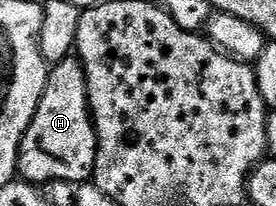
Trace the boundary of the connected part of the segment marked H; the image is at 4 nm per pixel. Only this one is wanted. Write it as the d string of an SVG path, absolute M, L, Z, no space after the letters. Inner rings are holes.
M67 58L51 65L38 110L20 143L21 157L36 156L44 180L65 180L73 186L91 181L96 161L96 127L88 109L84 70L79 59Z

